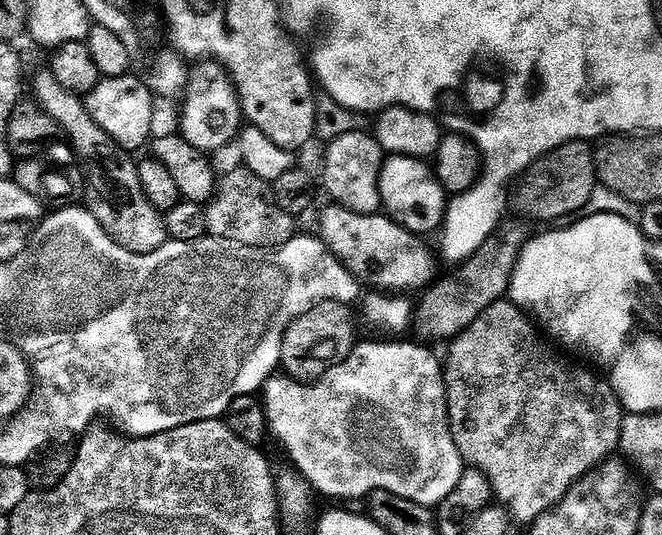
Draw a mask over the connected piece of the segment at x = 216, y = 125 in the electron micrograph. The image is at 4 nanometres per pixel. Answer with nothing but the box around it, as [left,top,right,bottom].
[180,58,244,154]

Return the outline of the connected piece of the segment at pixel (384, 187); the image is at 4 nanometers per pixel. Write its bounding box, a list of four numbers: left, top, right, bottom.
[379,155,450,233]

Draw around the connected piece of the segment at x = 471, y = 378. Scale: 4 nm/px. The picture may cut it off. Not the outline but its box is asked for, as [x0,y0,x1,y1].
[443,298,622,472]

